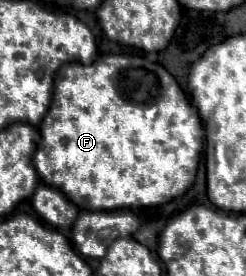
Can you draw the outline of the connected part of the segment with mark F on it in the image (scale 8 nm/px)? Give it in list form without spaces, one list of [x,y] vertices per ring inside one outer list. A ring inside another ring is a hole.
[[[101,55],[95,63],[83,65],[83,63],[69,63],[61,65],[55,77],[53,87],[53,101],[47,111],[47,115],[41,121],[41,137],[43,147],[35,153],[35,169],[45,185],[53,185],[55,189],[61,189],[69,201],[73,201],[83,211],[111,211],[111,209],[141,209],[141,207],[155,207],[169,203],[175,197],[181,197],[189,185],[195,181],[197,168],[204,150],[205,131],[197,109],[189,103],[189,99],[183,99],[183,91],[175,77],[159,63],[147,61],[139,55]]]

